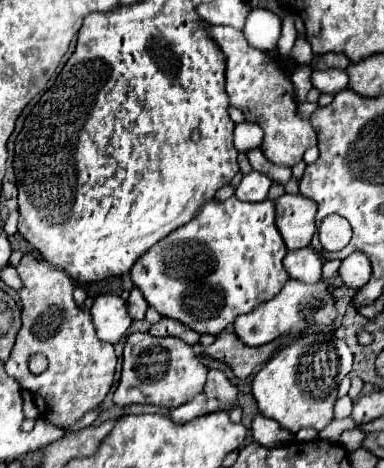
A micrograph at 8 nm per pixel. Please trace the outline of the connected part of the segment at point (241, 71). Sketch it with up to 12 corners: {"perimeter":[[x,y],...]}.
{"perimeter":[[203,27],[225,55],[229,105],[263,155],[297,165],[317,131],[291,79],[241,31]]}

